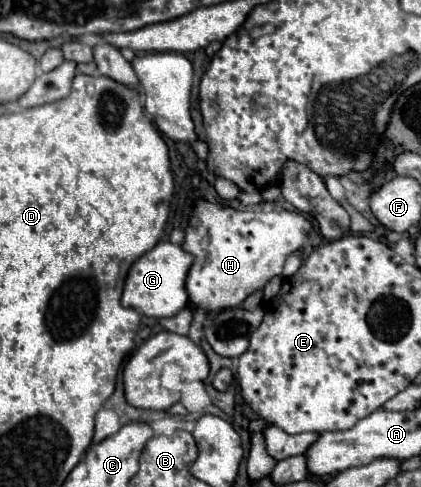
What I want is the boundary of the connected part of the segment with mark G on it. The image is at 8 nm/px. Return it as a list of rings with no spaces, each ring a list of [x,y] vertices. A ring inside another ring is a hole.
[[[160,241],[154,249],[144,253],[132,267],[126,277],[124,293],[122,293],[122,305],[140,309],[146,317],[160,319],[160,317],[174,317],[188,305],[188,293],[186,293],[186,275],[192,267],[194,257],[186,253],[180,245],[174,245],[170,241]]]

